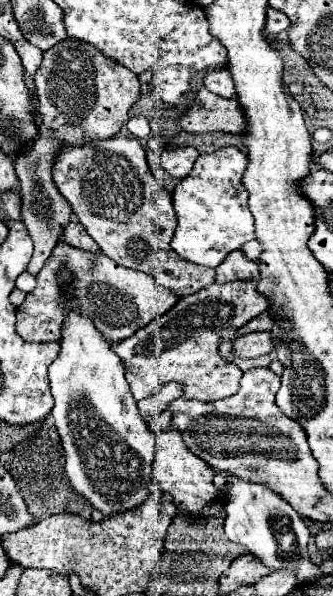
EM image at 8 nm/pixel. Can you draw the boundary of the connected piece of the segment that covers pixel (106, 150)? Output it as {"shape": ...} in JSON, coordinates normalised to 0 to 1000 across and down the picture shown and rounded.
{"shape":[[[336,230],[306,237],[252,237],[246,243],[186,243],[180,257],[162,267],[156,280],[156,300],[174,314],[174,320],[198,331],[216,354],[234,361],[240,374],[258,381],[264,394],[300,411],[306,424],[342,435],[354,445],[432,455],[456,461],[480,478],[523,488],[535,498],[559,498],[577,492],[595,492],[601,485],[643,475],[643,451],[595,448],[559,435],[547,435],[535,424],[517,421],[511,401],[529,384],[529,357],[517,347],[511,327],[486,317],[486,310],[468,304],[456,287],[438,273],[438,253],[402,230]]]}

